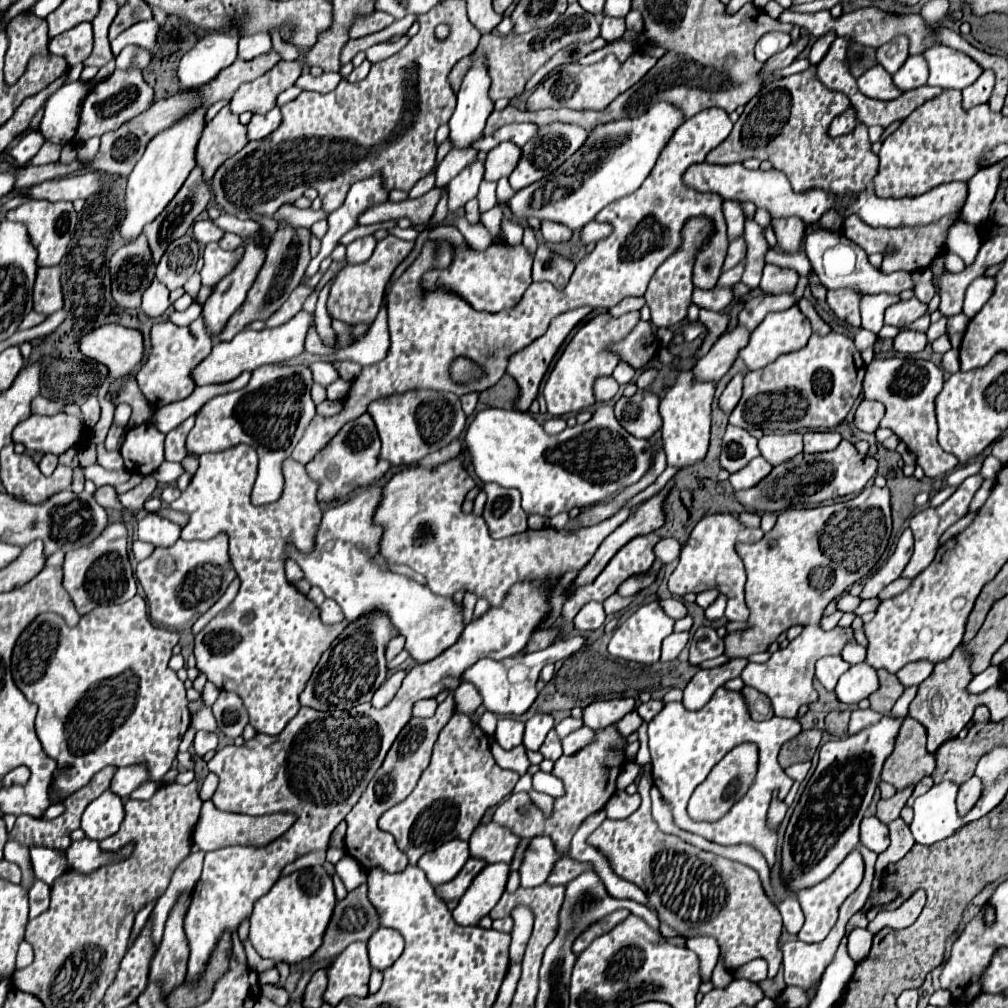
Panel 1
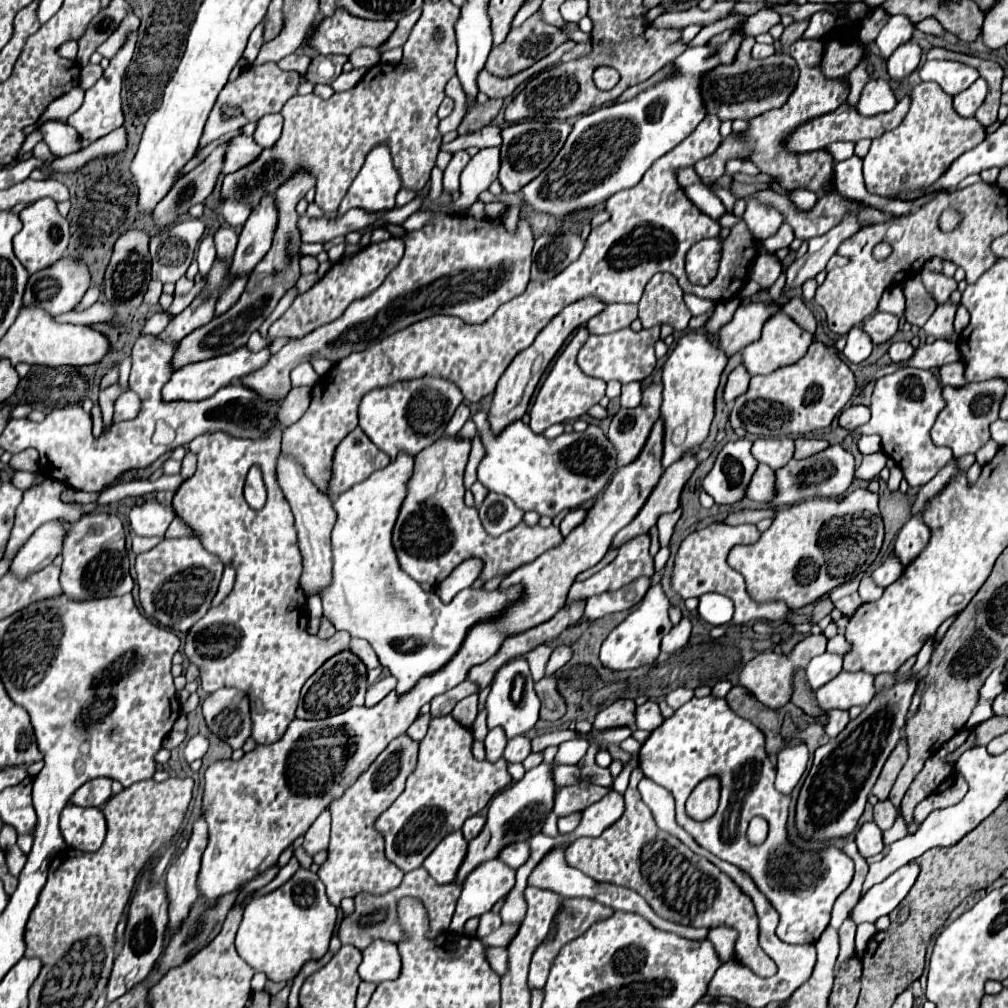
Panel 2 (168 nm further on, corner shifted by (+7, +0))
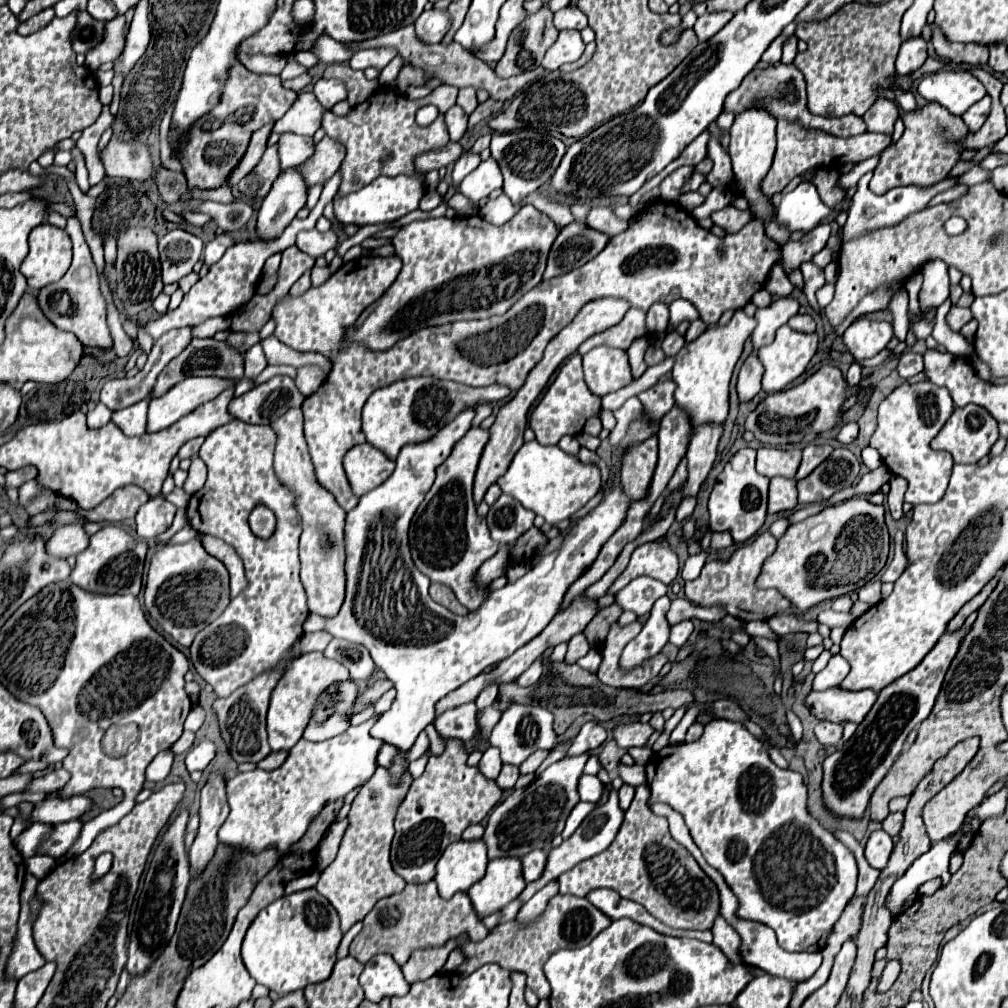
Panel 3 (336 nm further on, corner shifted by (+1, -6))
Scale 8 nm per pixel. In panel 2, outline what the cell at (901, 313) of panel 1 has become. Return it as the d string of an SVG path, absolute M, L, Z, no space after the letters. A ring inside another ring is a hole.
M875 312L871 318L865 318L861 322L861 328L871 338L873 344L883 344L895 336L899 328L899 318L887 312Z

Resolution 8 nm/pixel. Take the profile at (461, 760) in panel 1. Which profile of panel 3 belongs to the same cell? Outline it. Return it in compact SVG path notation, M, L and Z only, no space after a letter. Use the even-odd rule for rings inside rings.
M441 738L445 742L445 750L439 756L431 756L425 772L413 780L409 794L403 802L403 806L397 812L395 818L395 838L391 844L391 864L393 870L403 876L407 882L427 882L435 876L435 864L441 856L441 852L451 844L457 842L463 834L463 830L471 824L481 822L501 800L503 790L497 786L495 780L485 780L485 776L479 772L477 766L467 766L469 752L465 750L463 740L459 738Z

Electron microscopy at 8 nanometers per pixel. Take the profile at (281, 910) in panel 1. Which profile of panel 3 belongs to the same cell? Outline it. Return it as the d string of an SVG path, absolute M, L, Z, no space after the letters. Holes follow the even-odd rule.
M307 888L275 900L257 914L245 934L241 956L257 984L277 994L289 994L329 978L341 938L335 908L315 888Z

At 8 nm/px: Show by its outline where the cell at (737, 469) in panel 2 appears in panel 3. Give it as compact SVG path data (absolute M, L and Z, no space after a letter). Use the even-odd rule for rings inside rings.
M741 448L723 468L719 474L713 492L709 496L709 514L711 514L711 528L721 532L729 530L737 544L745 542L753 536L765 522L767 514L767 486L769 478L755 472L755 450Z

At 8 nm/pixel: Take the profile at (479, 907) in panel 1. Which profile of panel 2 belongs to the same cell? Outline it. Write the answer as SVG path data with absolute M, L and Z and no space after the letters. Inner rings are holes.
M499 858L487 860L485 864L479 864L469 874L469 878L463 880L463 892L457 900L457 910L455 910L455 916L453 916L449 930L455 934L463 934L463 924L473 916L481 916L481 914L489 912L495 906L495 902L499 902L501 898L505 898L511 892L513 884L515 884L515 870L509 868L507 864L503 864Z

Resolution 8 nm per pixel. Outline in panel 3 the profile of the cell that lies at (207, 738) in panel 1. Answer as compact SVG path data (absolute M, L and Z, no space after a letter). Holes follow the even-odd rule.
M209 740L199 742L197 746L193 746L193 748L187 752L187 758L185 758L187 770L189 770L189 772L205 770L207 764L213 760L213 756L215 756L215 744L209 742Z

